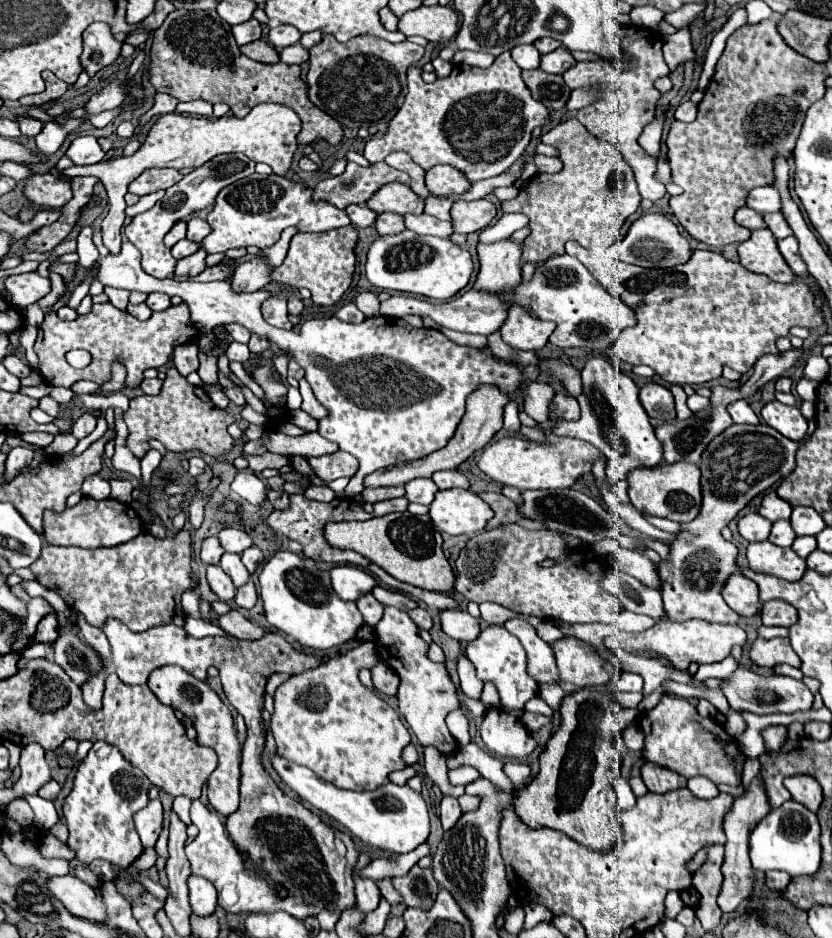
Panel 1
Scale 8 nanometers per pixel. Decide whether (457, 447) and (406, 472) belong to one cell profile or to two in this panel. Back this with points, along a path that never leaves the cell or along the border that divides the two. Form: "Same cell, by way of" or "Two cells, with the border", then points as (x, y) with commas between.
Same cell, by way of (432, 462)

